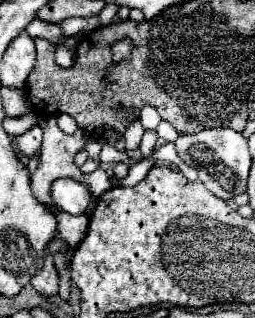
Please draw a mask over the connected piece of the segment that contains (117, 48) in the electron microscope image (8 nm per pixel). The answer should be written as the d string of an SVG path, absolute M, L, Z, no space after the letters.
M121 40L121 42L113 44L113 60L115 60L115 62L125 60L125 58L131 54L131 48L133 48L133 44L131 44L129 40Z

